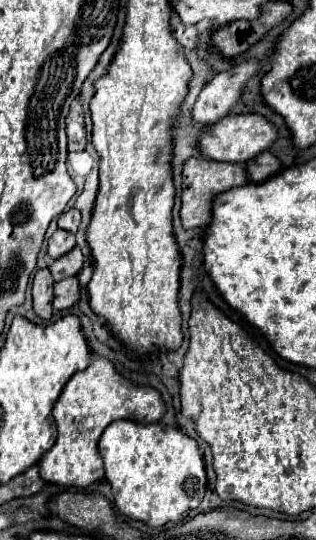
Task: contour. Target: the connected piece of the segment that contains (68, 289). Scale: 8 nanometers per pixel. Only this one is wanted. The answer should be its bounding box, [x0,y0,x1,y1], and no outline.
[53,277,79,309]

